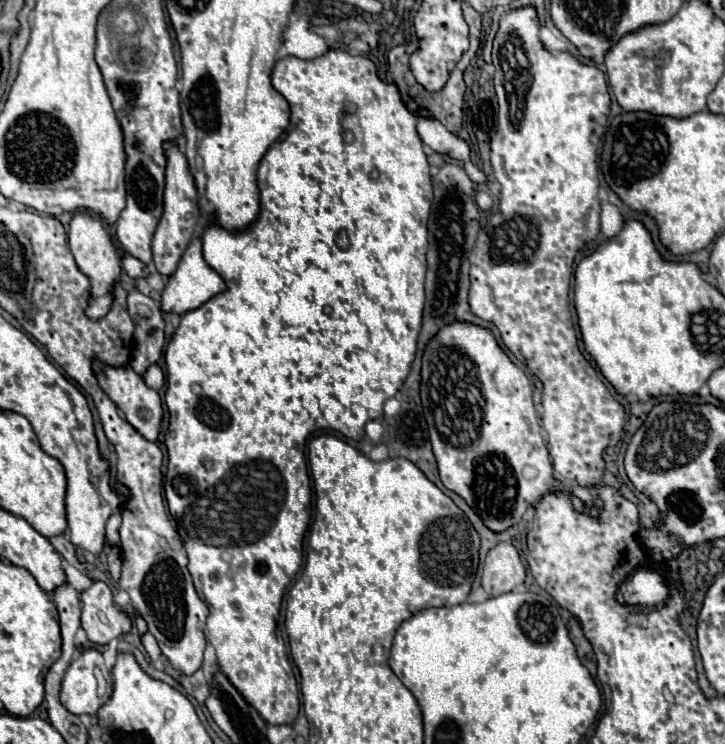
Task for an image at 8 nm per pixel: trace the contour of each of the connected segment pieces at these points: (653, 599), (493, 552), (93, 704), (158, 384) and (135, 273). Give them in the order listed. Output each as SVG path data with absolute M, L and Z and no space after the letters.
M644 567L644 569L636 569L620 585L616 597L620 603L632 603L632 605L640 603L644 607L654 607L668 597L668 587L658 571Z
M500 543L488 551L482 573L482 587L488 595L512 591L524 583L524 577L526 569L512 543Z
M82 649L64 673L60 703L74 715L94 715L110 695L112 677L104 665L102 653L96 649Z
M153 364L144 373L144 381L148 387L159 391L165 384L166 378L162 369L157 364Z
M124 255L122 267L126 269L126 273L128 273L132 279L140 279L140 277L146 277L146 275L150 273L148 267L146 267L142 261L138 261L138 259L130 257L130 255Z

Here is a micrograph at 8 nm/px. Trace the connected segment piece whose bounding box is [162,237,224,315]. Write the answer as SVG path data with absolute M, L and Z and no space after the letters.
M196 237L184 251L178 269L172 273L162 293L162 311L176 311L182 315L222 291L224 281L220 281L220 275L202 259L200 237Z

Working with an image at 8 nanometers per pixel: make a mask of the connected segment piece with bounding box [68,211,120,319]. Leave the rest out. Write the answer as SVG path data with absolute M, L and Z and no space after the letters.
M76 211L72 215L72 221L70 221L70 229L68 229L68 243L70 243L70 249L72 249L72 255L80 267L80 271L84 275L90 277L92 281L92 301L90 301L90 307L88 307L88 317L92 319L100 319L108 313L110 305L112 305L112 285L116 281L120 281L120 259L118 259L118 251L116 247L112 245L112 239L102 223L100 217L88 213L88 211Z

